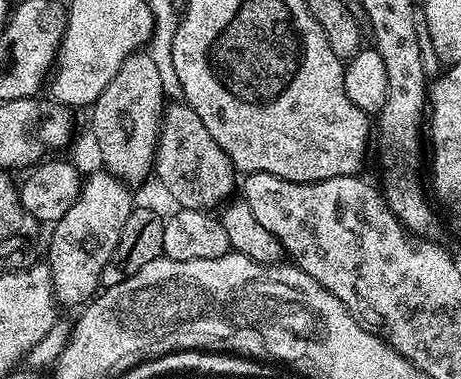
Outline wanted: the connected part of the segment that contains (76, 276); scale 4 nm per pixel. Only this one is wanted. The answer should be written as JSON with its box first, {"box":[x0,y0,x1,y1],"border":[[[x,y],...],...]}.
{"box":[45,171,133,307],"border":[[[100,171],[86,174],[73,207],[69,207],[69,211],[65,211],[65,215],[61,215],[61,219],[54,222],[52,229],[55,230],[52,231],[51,242],[47,245],[45,264],[51,268],[55,300],[60,306],[82,307],[100,292],[101,271],[105,271],[105,263],[109,263],[109,255],[113,255],[113,247],[117,247],[117,239],[121,239],[121,227],[125,227],[125,219],[129,219],[133,208],[130,192],[132,193],[132,190],[127,182],[114,173]]]}

